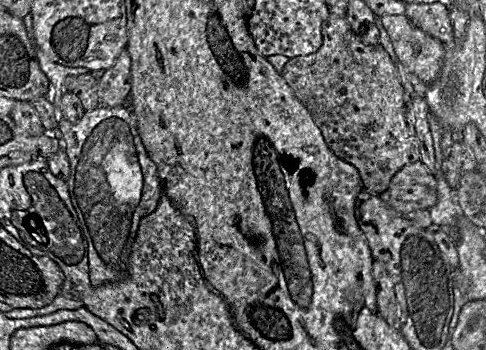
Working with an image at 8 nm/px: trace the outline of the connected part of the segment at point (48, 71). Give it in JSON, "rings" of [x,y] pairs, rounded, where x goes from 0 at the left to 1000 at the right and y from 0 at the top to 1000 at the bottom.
{"rings":[[[74,140],[86,203],[103,231],[97,280],[109,291],[113,306],[123,309],[123,283],[132,229],[142,214],[189,209],[200,229],[206,229],[218,200],[185,203],[177,191],[138,191],[105,174],[84,140]]]}

